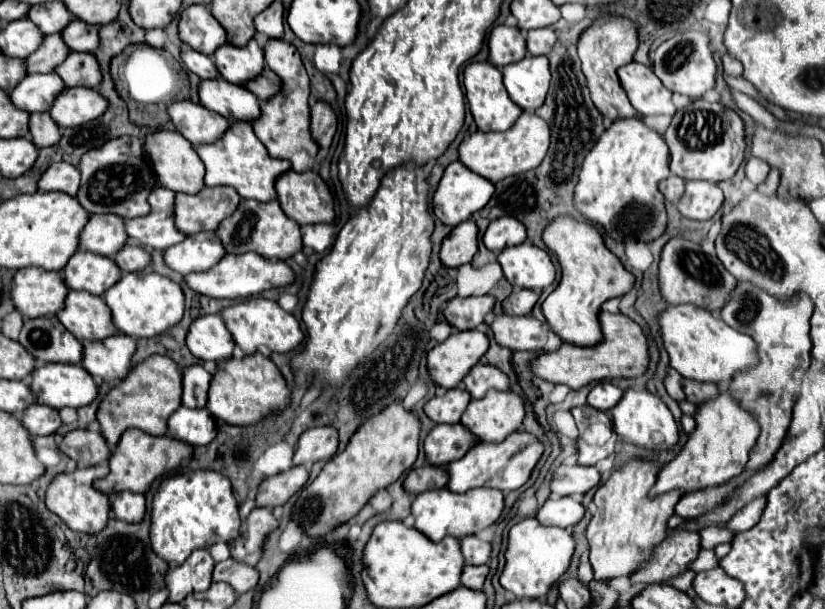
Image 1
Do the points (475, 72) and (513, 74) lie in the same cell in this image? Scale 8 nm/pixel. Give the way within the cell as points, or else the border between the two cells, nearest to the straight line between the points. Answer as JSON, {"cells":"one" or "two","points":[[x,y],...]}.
{"cells":"two","points":[[501,70],[504,87],[508,92],[509,98],[523,112]]}

